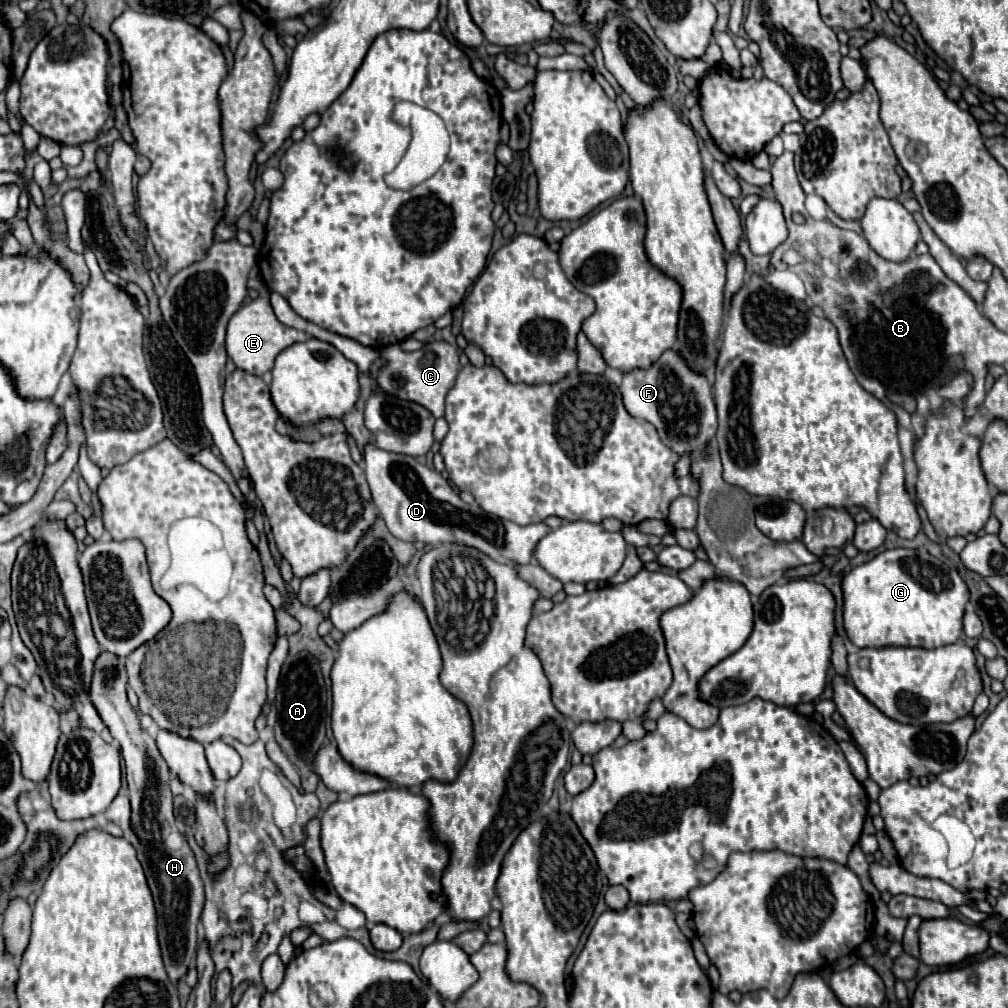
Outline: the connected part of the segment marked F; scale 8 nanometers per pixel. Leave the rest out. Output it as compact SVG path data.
M664 351L650 369L634 369L624 375L620 393L624 405L632 417L650 421L664 441L666 447L676 453L702 453L706 443L716 435L716 407L712 399L712 389L704 375L696 375L688 369L678 351Z

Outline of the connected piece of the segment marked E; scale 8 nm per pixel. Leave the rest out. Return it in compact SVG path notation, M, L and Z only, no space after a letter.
M254 268L248 277L247 287L249 289L255 289L258 292L258 297L244 303L230 319L228 323L228 333L226 333L226 351L228 351L228 357L234 361L234 365L246 373L252 373L252 375L258 375L262 377L266 371L270 371L274 367L274 359L280 351L284 351L286 347L298 343L298 341L306 341L308 335L304 331L298 331L298 329L292 329L292 327L286 327L282 325L272 307L270 307L270 293L268 289L260 289L262 286L266 286L260 277L258 268Z

